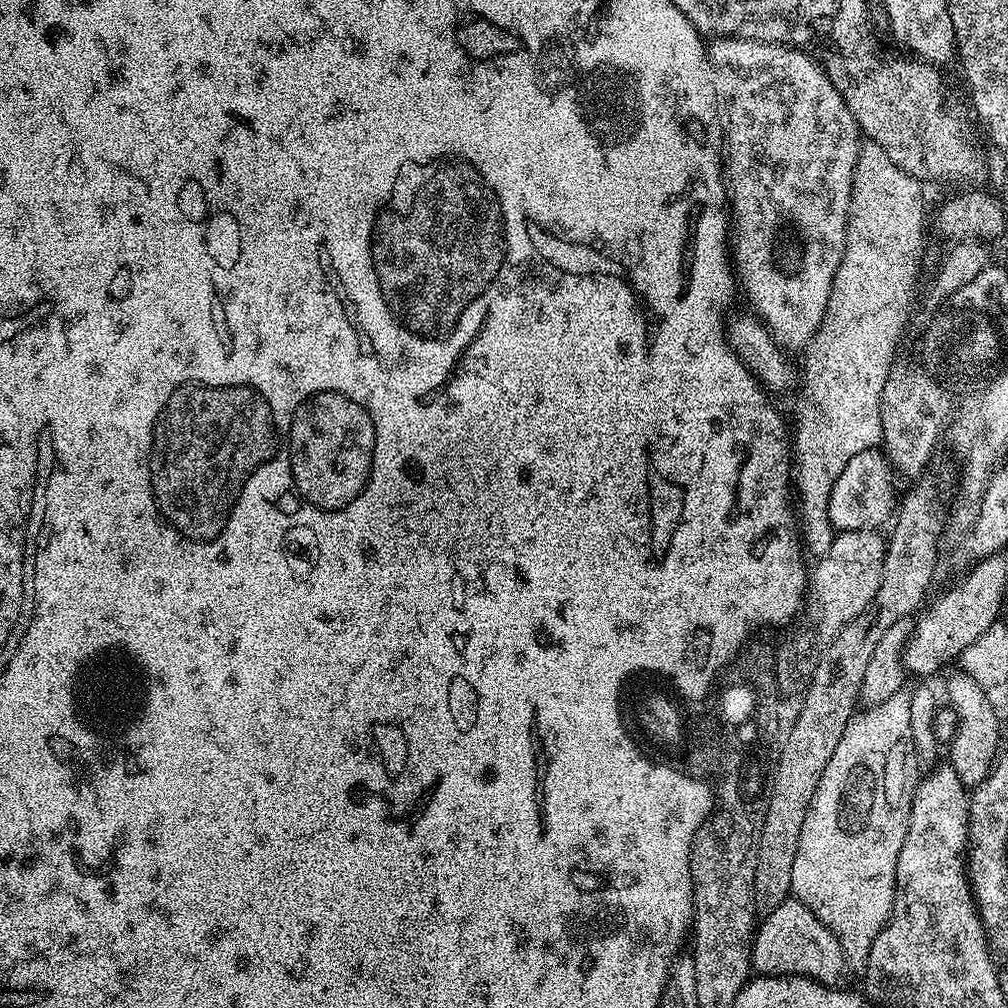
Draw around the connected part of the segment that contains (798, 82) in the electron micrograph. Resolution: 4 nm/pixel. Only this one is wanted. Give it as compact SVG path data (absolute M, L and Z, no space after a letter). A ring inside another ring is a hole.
M732 37L713 39L706 51L715 87L720 87L724 99L724 120L728 123L724 148L722 144L722 179L730 209L730 259L739 291L742 296L744 292L753 309L748 308L773 340L759 348L754 342L744 343L740 356L751 360L758 350L764 355L779 349L788 354L799 353L820 329L826 302L830 302L830 286L834 286L834 274L838 274L846 250L850 194L854 166L862 151L862 133L854 114L850 114L838 90L834 90L834 82L805 51ZM783 224L793 224L800 235L800 269L793 276L787 276L776 265L776 235Z

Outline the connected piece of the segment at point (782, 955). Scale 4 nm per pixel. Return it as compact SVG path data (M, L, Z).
M795 898L782 901L776 908L767 913L769 916L759 921L752 941L752 966L762 976L804 976L808 980L816 980L826 988L847 989L848 976L853 975L848 965L846 954L842 954L842 946L838 946L838 938L830 934L830 930L804 903Z

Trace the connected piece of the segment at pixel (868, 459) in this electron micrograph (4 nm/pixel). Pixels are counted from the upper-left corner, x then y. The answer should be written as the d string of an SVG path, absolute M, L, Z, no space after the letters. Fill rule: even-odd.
M879 449L863 451L850 458L838 481L831 488L828 517L833 529L849 532L856 529L876 530L891 521L898 506L898 492L894 488L895 471L885 453Z

